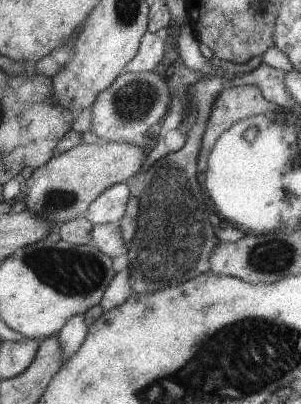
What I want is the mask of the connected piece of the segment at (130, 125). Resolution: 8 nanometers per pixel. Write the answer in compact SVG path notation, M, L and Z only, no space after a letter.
M152 70L145 72L126 72L117 75L106 89L97 95L90 107L91 126L89 131L95 133L100 141L122 142L132 144L132 139L142 135L152 123L156 123L164 113L171 99L164 78L160 79Z

